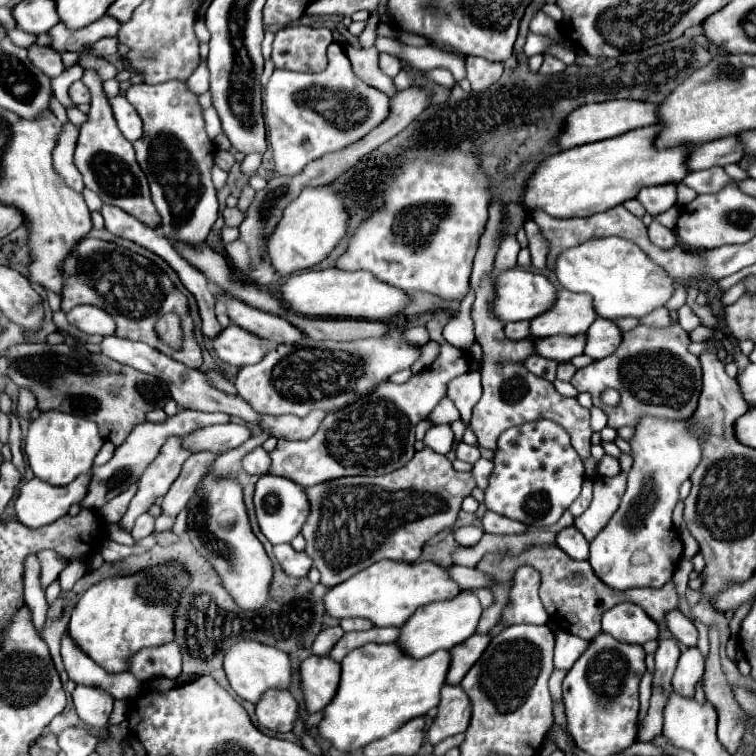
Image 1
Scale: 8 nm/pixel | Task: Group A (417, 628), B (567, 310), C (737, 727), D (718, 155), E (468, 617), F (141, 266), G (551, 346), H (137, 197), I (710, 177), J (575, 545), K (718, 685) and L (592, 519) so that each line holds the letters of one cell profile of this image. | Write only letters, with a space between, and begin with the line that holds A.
A E
B
C K
D
F
G
H
I
J
L

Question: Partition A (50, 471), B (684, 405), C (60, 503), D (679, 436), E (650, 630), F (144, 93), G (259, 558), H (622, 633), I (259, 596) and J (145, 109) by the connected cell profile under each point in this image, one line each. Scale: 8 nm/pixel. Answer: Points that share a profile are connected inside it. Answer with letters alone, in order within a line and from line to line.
A
B
C
D
E H
F J
G I

